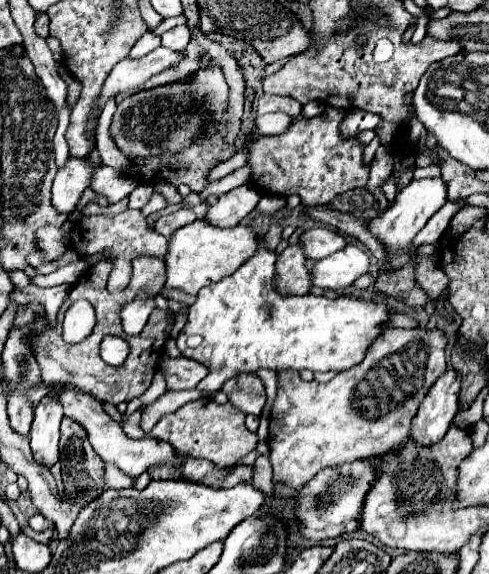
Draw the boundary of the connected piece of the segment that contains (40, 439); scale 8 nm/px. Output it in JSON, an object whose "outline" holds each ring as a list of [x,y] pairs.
{"outline":[[[45,397],[39,407],[35,407],[35,419],[31,425],[29,441],[33,457],[43,467],[53,467],[59,459],[59,423],[63,419],[63,409],[55,397]]]}

